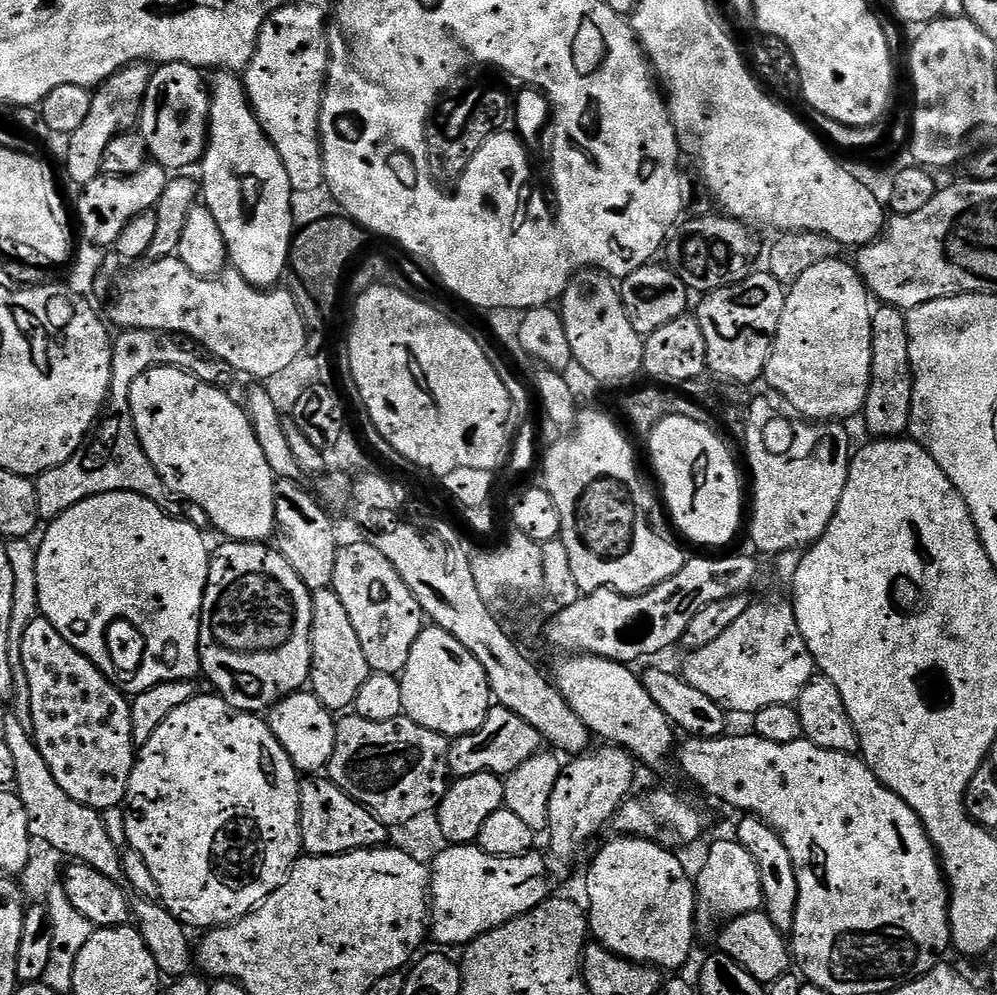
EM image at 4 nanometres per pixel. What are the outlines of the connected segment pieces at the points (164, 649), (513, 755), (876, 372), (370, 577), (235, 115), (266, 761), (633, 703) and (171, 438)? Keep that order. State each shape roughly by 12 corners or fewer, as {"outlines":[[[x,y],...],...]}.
{"outlines":[[[133,492],[43,529],[39,615],[127,691],[200,672],[210,547]],[[493,706],[449,743],[456,778],[509,776],[542,741],[518,714]],[[877,307],[862,419],[895,440],[912,413],[907,315]],[[370,542],[337,547],[331,589],[369,669],[399,677],[426,617]],[[235,72],[211,73],[203,207],[255,288],[290,268],[294,193]],[[193,695],[139,745],[127,847],[189,929],[302,855],[267,719]],[[572,654],[554,683],[593,737],[660,768],[674,729],[643,679]],[[183,367],[130,410],[159,483],[232,542],[276,531],[248,413]]]}

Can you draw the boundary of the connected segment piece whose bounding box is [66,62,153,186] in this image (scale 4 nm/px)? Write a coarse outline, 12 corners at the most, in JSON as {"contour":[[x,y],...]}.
{"contour":[[137,62],[92,92],[66,140],[68,176],[105,171],[106,146],[137,127],[153,69]]}

